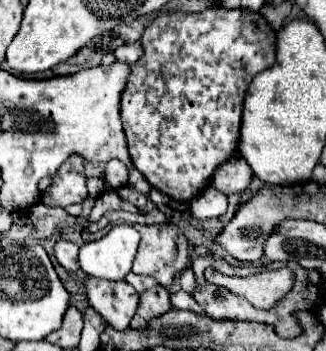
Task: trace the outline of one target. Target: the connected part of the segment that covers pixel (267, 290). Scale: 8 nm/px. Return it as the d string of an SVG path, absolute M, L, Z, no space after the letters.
M208 268L204 275L208 282L229 290L234 296L246 298L256 308L272 308L292 288L294 280L288 268L264 270L246 277L217 274Z

